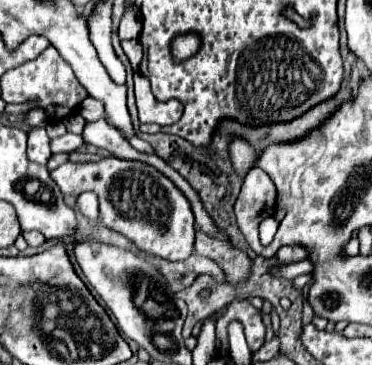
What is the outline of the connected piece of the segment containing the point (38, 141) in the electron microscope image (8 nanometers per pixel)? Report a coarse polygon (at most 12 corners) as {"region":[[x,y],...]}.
{"region":[[31,130],[27,156],[45,164],[51,158],[45,130]]}

